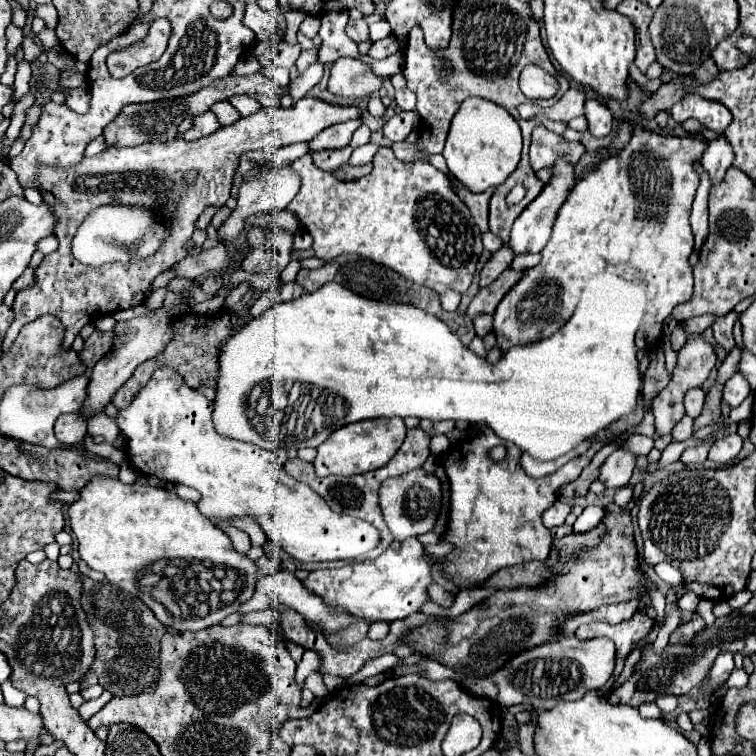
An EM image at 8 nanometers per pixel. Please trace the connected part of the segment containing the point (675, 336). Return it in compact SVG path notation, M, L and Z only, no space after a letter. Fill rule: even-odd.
M676 327L676 329L670 333L670 347L672 347L674 351L680 351L680 347L684 347L684 343L686 343L686 333L684 333L682 327Z

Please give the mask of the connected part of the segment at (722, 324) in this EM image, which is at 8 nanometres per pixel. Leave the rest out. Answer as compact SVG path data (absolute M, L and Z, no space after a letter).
M730 311L728 315L718 317L718 319L716 319L716 323L712 325L716 343L720 343L726 351L732 351L732 347L736 345L736 343L734 343L734 337L732 337L732 327L734 327L736 319L738 319L738 315L736 315L734 311Z

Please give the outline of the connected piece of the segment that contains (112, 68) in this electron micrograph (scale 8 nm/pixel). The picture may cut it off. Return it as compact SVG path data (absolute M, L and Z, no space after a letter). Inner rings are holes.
M158 19L152 23L150 33L146 39L134 43L132 47L120 51L120 53L112 53L106 61L108 71L114 77L126 77L130 75L134 69L148 65L152 61L156 61L162 51L168 45L168 37L170 37L170 21L168 19Z

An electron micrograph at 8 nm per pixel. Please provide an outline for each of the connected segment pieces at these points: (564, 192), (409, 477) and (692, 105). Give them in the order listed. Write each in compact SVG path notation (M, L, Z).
M556 163L554 165L554 177L552 181L544 187L544 191L540 193L540 199L534 199L526 209L524 213L514 221L514 227L512 227L512 233L510 233L510 249L514 255L520 255L520 253L540 253L542 247L548 243L550 239L550 233L552 233L552 225L554 225L554 219L556 219L556 213L558 209L562 207L562 203L566 201L568 197L568 189L570 185L574 183L574 177L572 177L572 165L570 163Z
M414 469L410 473L390 477L380 487L380 507L382 517L390 529L390 533L396 539L408 539L418 537L422 533L432 531L434 521L438 517L442 503L442 491L440 491L440 479L432 473L426 473L424 469Z
M684 95L672 109L670 115L676 123L682 123L686 119L698 119L706 129L712 129L716 133L724 133L726 127L732 121L732 115L728 109L724 109L716 101L702 99L700 95Z

